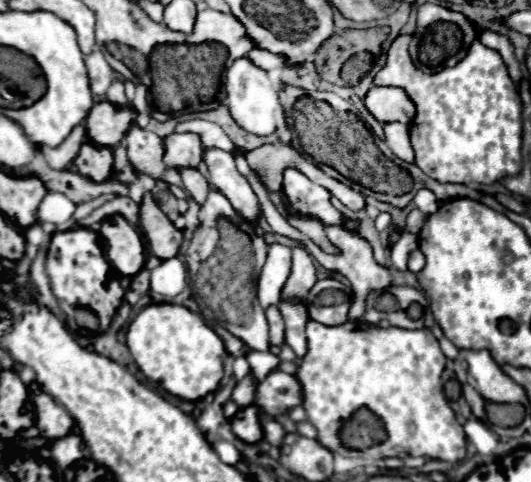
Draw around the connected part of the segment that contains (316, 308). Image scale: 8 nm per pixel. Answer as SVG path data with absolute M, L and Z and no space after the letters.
M334 278L318 280L304 302L310 318L320 324L338 326L348 320L348 286Z

